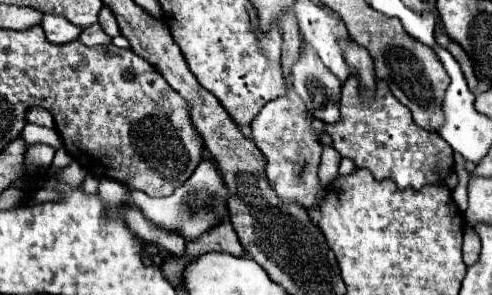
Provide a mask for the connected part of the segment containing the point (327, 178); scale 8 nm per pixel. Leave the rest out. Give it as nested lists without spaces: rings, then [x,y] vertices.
[[[323,147],[321,167],[319,167],[319,179],[323,185],[329,185],[337,177],[339,161],[341,161],[341,155],[333,147]]]

